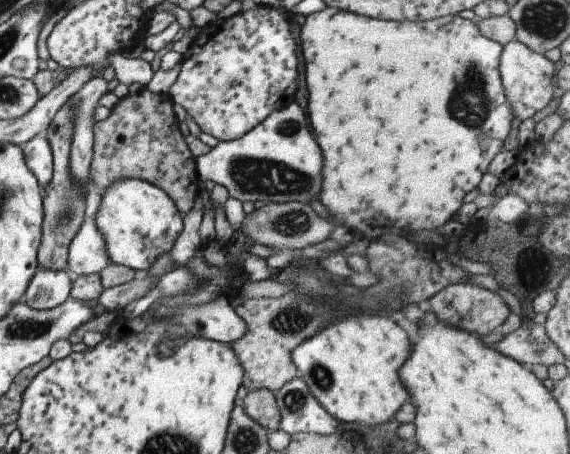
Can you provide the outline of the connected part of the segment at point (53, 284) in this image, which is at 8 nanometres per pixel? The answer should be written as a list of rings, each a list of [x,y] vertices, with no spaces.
[[[67,269],[66,270],[37,270],[25,292],[25,304],[35,310],[45,310],[59,306],[67,297],[69,297],[69,288],[74,278]]]

